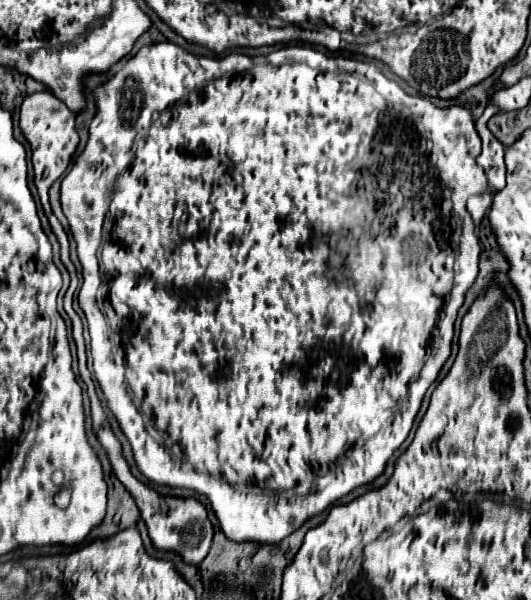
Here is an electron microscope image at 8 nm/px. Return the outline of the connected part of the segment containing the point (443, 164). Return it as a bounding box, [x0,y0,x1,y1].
[61,43,487,543]

